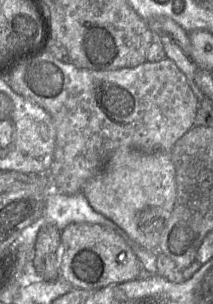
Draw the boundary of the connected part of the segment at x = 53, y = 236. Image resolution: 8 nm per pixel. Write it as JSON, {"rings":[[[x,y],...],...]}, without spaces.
{"rings":[[[45,224],[40,229],[32,258],[32,273],[34,278],[46,281],[60,279],[61,231],[52,224]]]}

